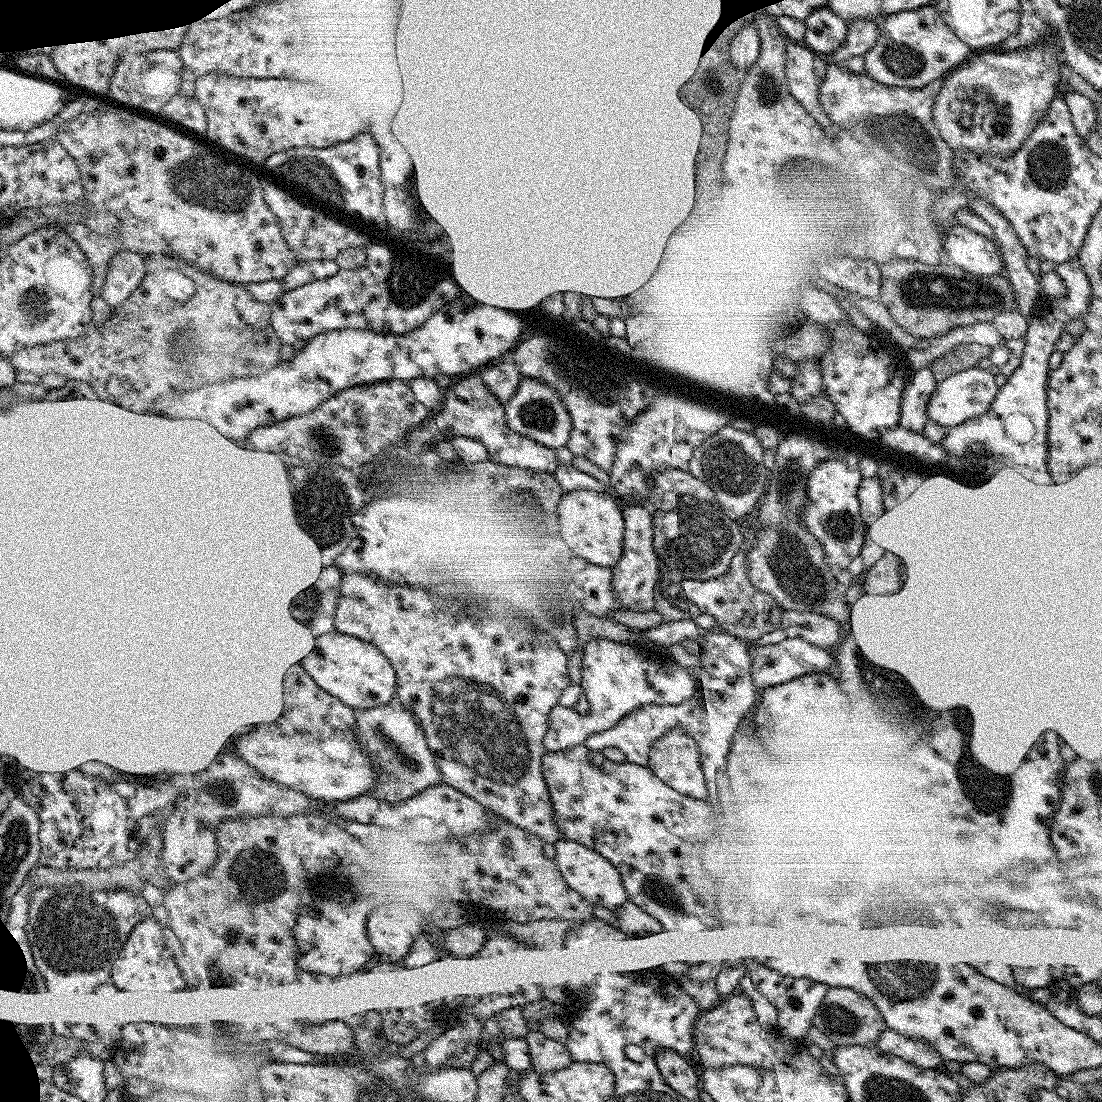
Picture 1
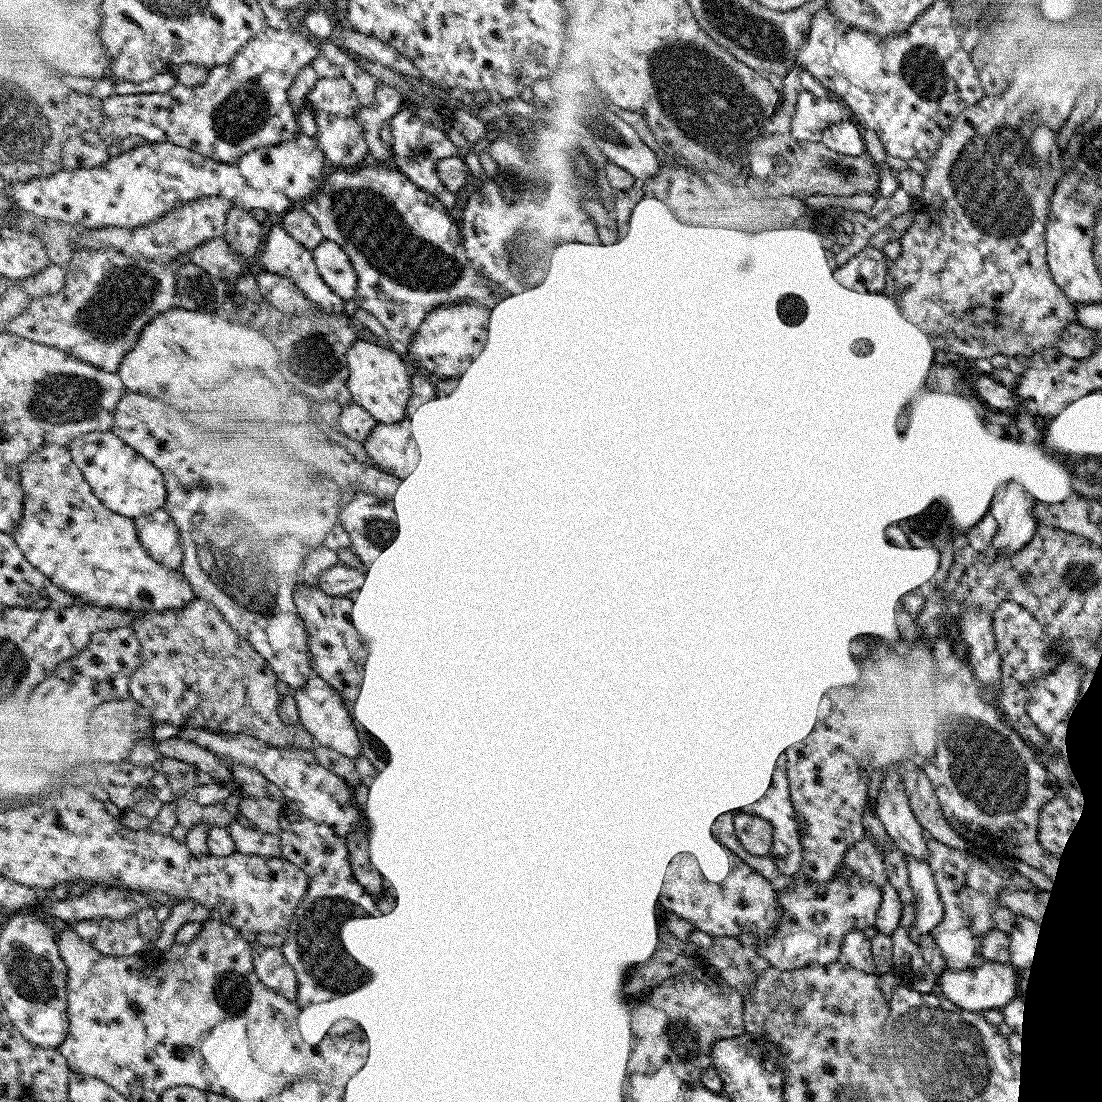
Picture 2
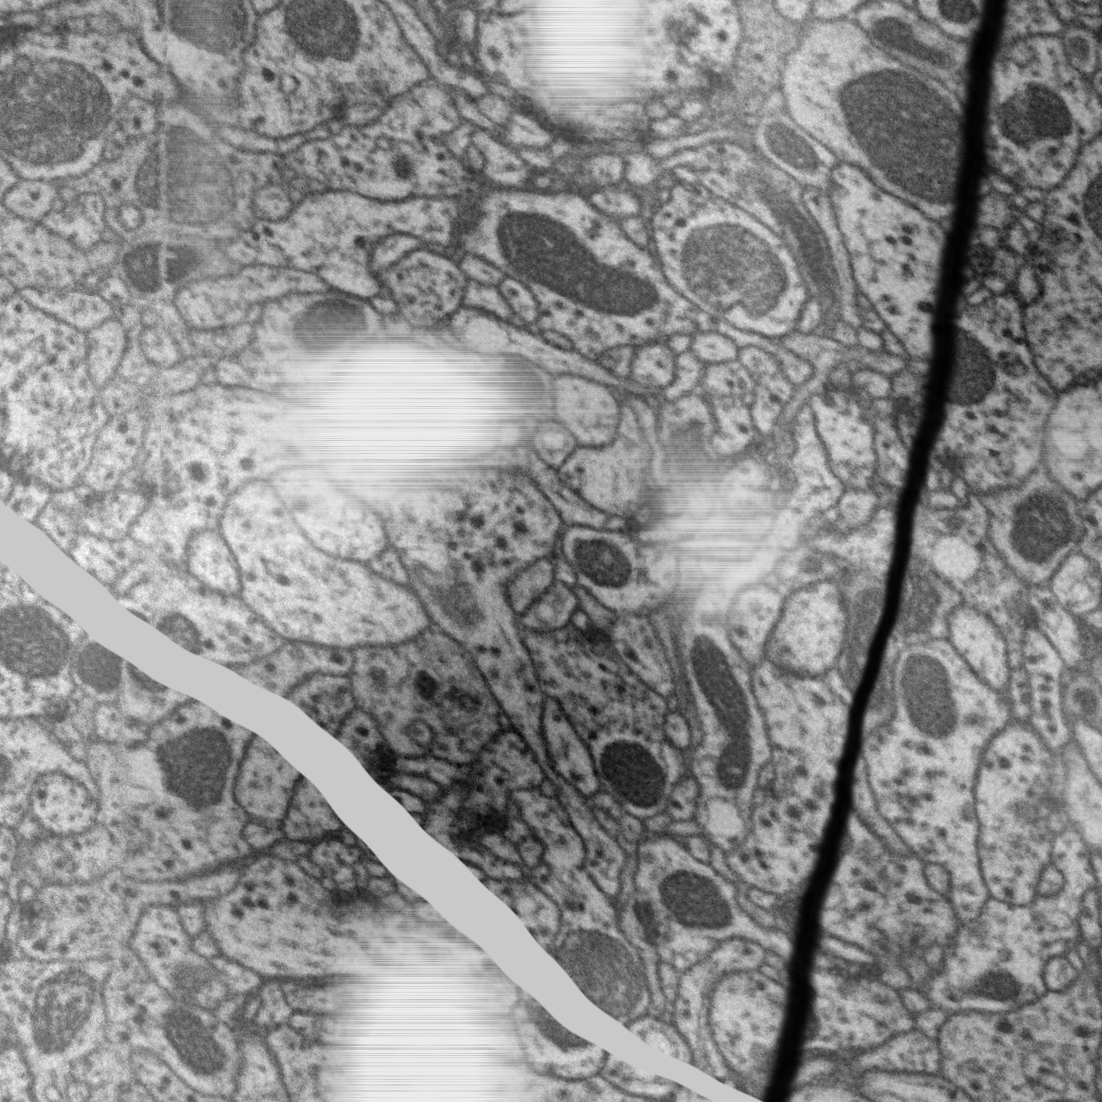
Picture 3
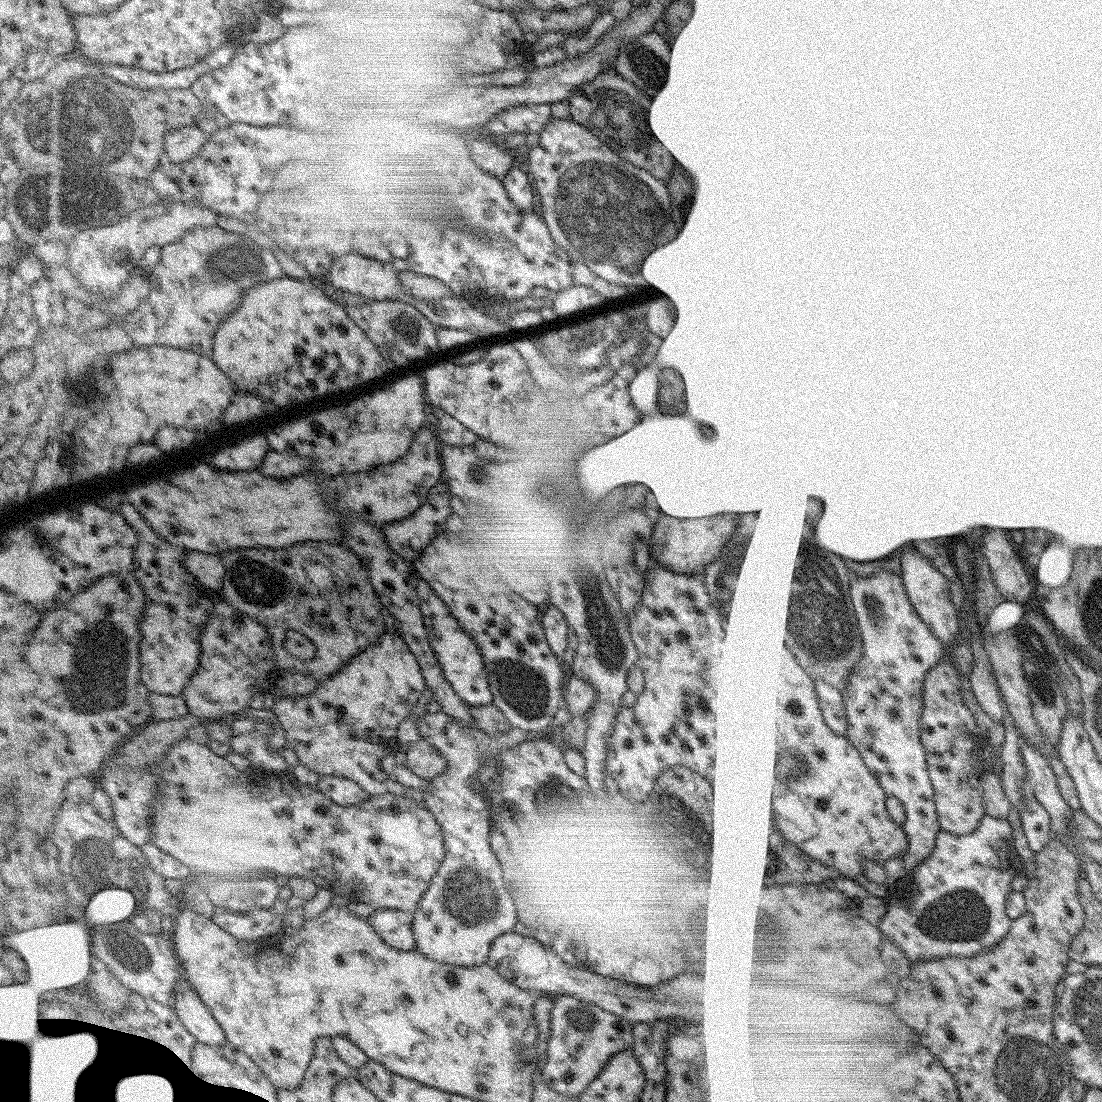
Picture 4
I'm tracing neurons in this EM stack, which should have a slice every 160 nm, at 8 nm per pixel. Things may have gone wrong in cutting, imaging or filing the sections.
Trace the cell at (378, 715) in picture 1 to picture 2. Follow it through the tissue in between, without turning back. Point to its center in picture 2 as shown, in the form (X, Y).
(160, 536)

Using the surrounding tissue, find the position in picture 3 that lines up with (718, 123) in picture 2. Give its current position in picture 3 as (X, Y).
(913, 150)

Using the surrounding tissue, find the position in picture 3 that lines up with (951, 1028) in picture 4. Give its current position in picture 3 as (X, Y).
(987, 1092)

